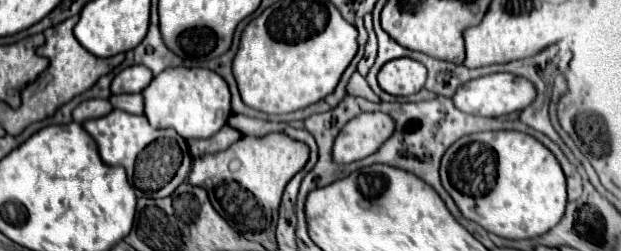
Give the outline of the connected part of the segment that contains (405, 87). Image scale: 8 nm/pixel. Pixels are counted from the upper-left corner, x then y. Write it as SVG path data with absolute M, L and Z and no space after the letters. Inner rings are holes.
M392 59L378 73L378 85L396 97L418 93L426 83L426 67L414 59Z

